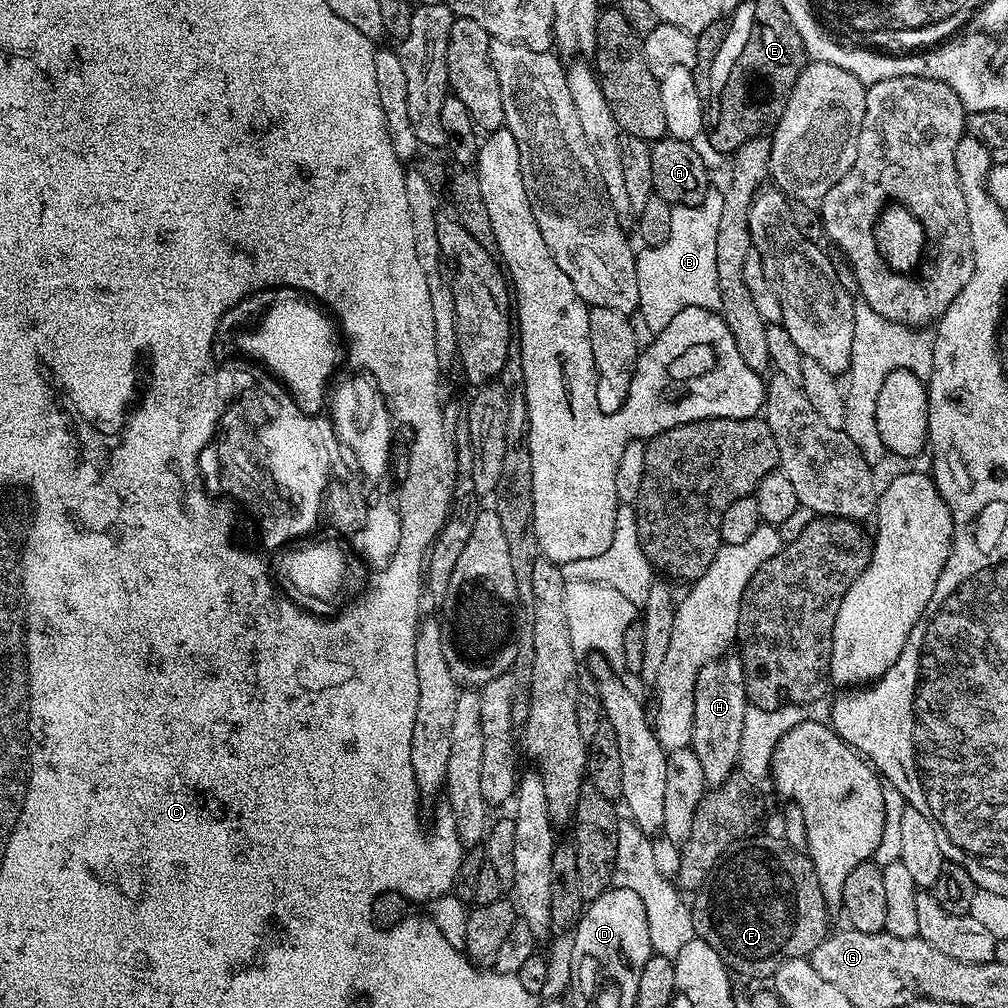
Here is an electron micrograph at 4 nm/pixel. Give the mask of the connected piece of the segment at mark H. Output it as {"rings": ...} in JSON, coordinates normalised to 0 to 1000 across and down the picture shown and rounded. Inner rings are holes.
{"rings":[[[719,649],[713,655],[706,655],[692,669],[688,700],[685,703],[685,741],[692,748],[692,756],[696,756],[699,779],[718,777],[733,759],[736,712],[743,700],[733,650]]]}

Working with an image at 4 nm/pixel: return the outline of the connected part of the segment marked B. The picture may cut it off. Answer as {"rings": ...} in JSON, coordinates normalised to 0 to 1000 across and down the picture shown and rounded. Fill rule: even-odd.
{"rings":[[[704,188],[694,202],[670,203],[665,212],[665,236],[661,236],[657,244],[634,247],[631,256],[635,297],[633,313],[639,316],[647,331],[655,330],[673,308],[681,308],[685,304],[713,307],[710,241],[717,203],[718,192],[714,188]]]}

